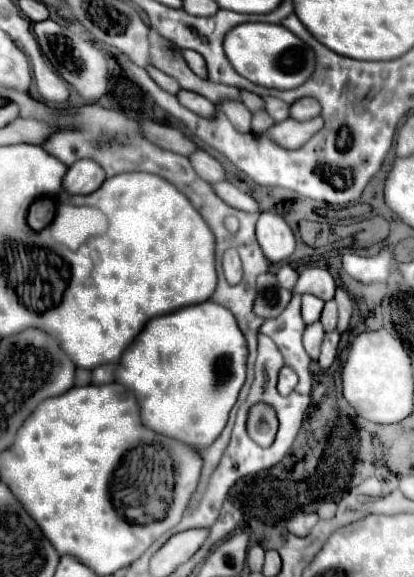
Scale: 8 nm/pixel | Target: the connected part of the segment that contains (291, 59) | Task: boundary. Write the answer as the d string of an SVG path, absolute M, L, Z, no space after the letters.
M243 23L225 35L225 55L239 75L269 87L269 89L295 89L303 85L315 71L317 59L309 45L295 37L287 27L273 23Z

